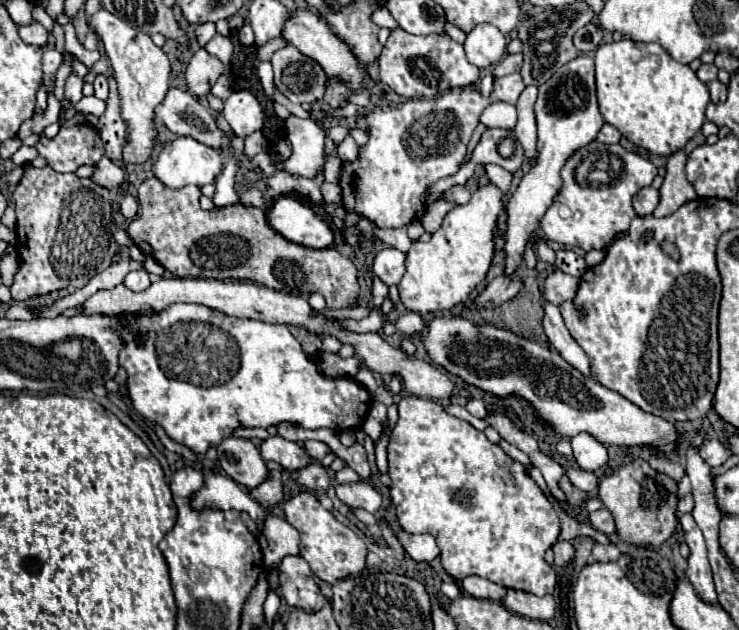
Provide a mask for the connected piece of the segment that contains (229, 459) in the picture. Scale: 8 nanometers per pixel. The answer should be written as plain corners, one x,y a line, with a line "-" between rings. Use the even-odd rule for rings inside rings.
230,436
218,444
218,464
220,468
238,484
246,488
256,488
268,476
268,468
260,456
260,450
240,436

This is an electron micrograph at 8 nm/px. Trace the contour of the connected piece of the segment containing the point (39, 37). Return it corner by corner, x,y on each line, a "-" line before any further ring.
38,22
32,24
30,28
18,28
18,34
24,44
32,44
32,46
44,46
48,36
48,32

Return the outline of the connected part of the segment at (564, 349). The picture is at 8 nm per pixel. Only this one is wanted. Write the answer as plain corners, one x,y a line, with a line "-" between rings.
544,302
544,332
550,340
550,344
558,350
558,354
576,370
580,370
584,376
592,376
592,360
590,356
576,344
576,340
570,336
568,328
564,326
564,320
560,316
558,306

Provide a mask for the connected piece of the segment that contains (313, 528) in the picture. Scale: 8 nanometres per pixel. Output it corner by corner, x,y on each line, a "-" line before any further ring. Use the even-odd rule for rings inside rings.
300,492
290,498
284,504
284,516
300,532
300,556
310,564
312,572
320,580
334,584
336,580
362,572
368,552
364,540
356,536
348,526
338,522
326,508
322,508
312,492

